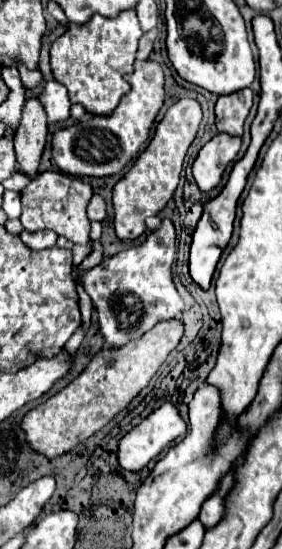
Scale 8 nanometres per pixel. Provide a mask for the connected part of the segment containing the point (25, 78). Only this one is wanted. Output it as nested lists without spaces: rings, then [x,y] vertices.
[[[17,65],[17,67],[19,67],[19,75],[21,75],[21,81],[23,81],[23,87],[27,91],[31,91],[31,89],[35,89],[35,87],[41,85],[43,75],[41,75],[39,67],[37,69],[27,69],[25,65]]]

